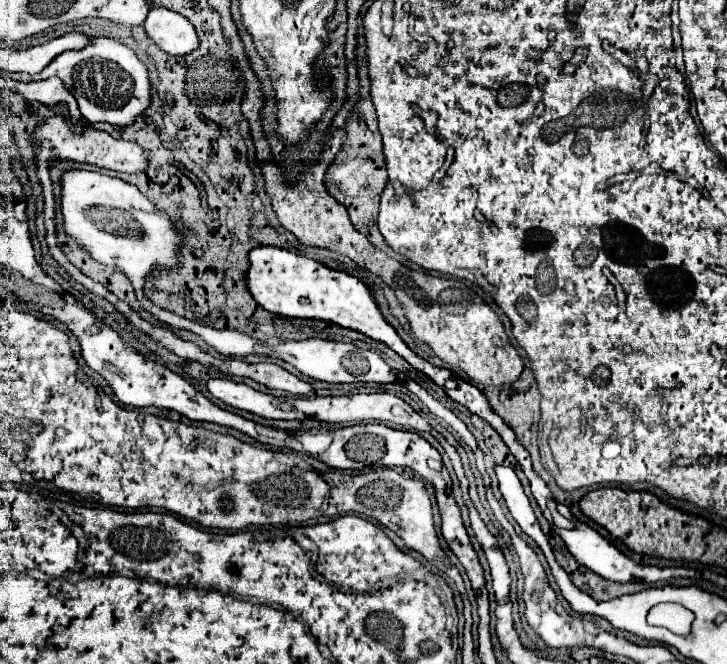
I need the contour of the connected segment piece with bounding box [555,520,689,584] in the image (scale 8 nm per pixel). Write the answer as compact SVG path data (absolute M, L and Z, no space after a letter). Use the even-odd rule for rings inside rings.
M575 520L575 528L573 530L561 530L557 528L555 530L567 544L569 552L575 556L575 560L583 566L587 566L589 570L593 570L595 574L607 578L607 580L613 580L613 582L633 582L633 580L641 580L641 582L663 582L663 580L669 580L669 578L679 578L683 574L687 574L689 570L687 568L677 568L677 566L671 566L671 568L657 568L657 566L643 566L643 564L637 564L633 562L631 558L627 558L615 544L611 544L609 540L605 540L597 530L589 528L587 524Z

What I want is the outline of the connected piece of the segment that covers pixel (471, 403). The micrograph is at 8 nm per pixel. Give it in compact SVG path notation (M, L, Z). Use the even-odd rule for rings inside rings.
M459 380L459 388L457 390L447 390L447 394L449 394L449 398L453 398L455 402L459 402L459 404L463 404L467 410L471 410L473 414L477 414L479 418L483 418L485 422L489 422L499 434L501 434L501 438L505 440L505 442L519 442L517 440L517 436L513 434L513 430L501 420L501 416L497 416L495 412L493 412L493 408L489 406L489 400L483 396L483 392L479 390L479 388L475 388L473 384L469 384L469 382L463 382L463 380Z

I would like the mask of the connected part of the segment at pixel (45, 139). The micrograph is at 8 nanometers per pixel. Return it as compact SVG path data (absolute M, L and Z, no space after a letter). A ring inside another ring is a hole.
M51 116L45 120L45 124L37 126L32 134L32 140L37 146L37 170L39 170L39 180L43 186L43 196L45 196L45 224L51 220L55 224L55 198L53 198L53 180L49 176L49 168L55 160L73 160L73 162L85 162L93 164L97 168L107 168L115 172L125 172L125 174L139 174L147 170L147 156L141 146L125 140L115 140L107 132L99 132L93 128L85 128L85 136L77 136L71 132L71 128L65 124L63 116Z

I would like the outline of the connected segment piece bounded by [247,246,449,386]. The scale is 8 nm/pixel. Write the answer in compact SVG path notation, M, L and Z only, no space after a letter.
M257 246L255 250L249 252L251 268L247 272L247 286L253 294L253 298L269 312L279 314L279 316L289 316L289 318L319 318L319 320L329 320L333 324L339 324L349 330L357 330L373 340L387 344L391 350L395 350L399 356L403 356L413 368L421 370L427 374L431 380L439 380L437 384L441 386L443 380L447 378L447 370L441 370L441 376L433 376L433 364L417 356L413 350L407 348L407 344L399 338L396 330L383 318L381 310L377 308L377 302L371 294L371 288L363 284L359 278L341 272L341 270L331 270L323 266L317 260L309 260L305 256L287 252L283 248L275 246Z

